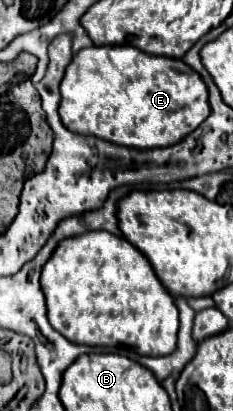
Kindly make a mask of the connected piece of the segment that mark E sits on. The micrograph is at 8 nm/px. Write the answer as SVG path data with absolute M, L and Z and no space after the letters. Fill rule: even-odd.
M90 46L76 52L62 78L60 94L60 118L68 130L134 148L172 146L202 124L210 114L208 88L196 70L188 68L182 60L152 56L132 46Z

